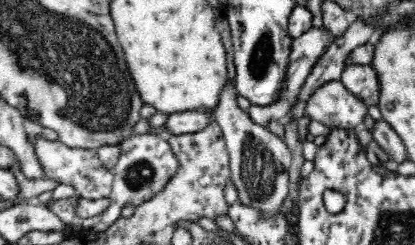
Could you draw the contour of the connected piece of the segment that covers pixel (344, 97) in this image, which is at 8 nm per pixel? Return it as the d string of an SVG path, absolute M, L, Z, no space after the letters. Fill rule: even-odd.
M339 79L328 81L320 85L306 101L304 113L311 120L323 123L330 130L332 129L356 129L363 127L363 119L368 114L365 105L355 94L352 94Z

